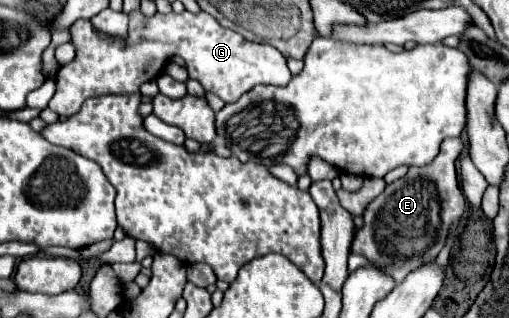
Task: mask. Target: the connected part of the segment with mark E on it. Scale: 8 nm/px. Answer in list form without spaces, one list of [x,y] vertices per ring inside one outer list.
[[[447,139],[441,143],[439,155],[425,167],[409,167],[409,173],[387,185],[363,211],[363,227],[355,229],[351,253],[363,255],[371,265],[383,269],[395,283],[407,273],[435,261],[449,239],[451,225],[459,223],[465,211],[465,197],[457,181],[455,159],[463,149],[463,141]]]

